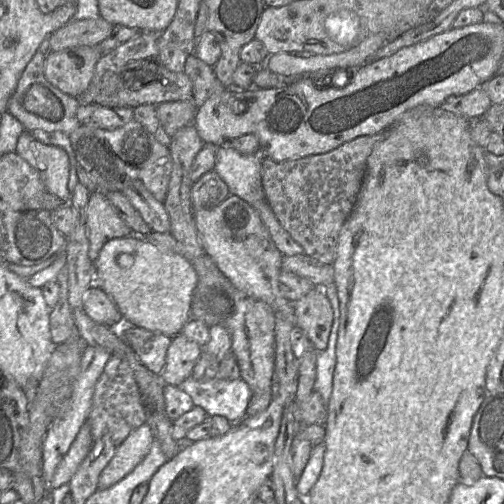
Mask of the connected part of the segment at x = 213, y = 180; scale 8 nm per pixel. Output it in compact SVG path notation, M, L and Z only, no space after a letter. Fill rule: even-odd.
M214 170L209 171L192 185L190 194L192 210L212 209L221 204L229 195L226 183Z

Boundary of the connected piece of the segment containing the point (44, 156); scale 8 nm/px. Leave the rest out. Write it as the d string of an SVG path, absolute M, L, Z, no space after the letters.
M24 130L17 140L15 152L37 170L48 193L69 204L70 161L64 150L44 145Z

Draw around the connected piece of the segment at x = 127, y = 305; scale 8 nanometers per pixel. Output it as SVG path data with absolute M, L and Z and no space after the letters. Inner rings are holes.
M130 234L108 241L93 268L96 284L112 298L124 323L169 337L181 334L190 319L192 294L197 286L197 274L187 259Z

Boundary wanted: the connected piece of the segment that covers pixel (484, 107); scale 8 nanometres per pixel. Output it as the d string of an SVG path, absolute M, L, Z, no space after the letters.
M478 87L466 94L448 97L441 107L467 119L476 120L482 118L491 106L485 87Z

